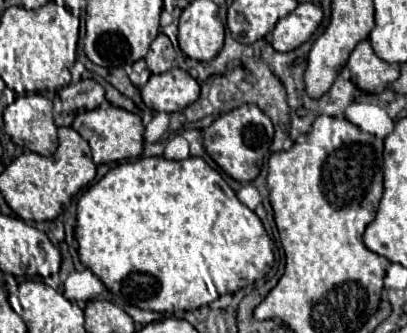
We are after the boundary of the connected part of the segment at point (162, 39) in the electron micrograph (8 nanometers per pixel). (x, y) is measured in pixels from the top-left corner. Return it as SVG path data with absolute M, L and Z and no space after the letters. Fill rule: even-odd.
M159 34L153 40L153 44L151 44L151 48L149 48L147 56L145 56L145 62L147 62L149 70L151 70L151 74L163 74L163 72L173 68L175 50L171 46L171 40L165 34Z

